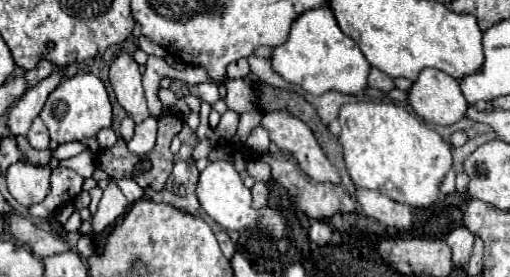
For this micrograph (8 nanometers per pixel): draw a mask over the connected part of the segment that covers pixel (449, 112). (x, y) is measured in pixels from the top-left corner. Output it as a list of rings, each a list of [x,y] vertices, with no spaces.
[[[423,69],[419,73],[407,91],[407,103],[431,125],[453,125],[467,111],[457,79],[439,69]]]

